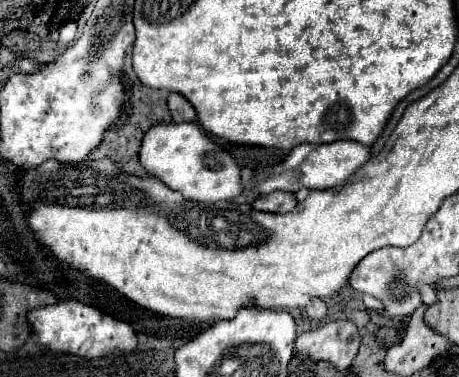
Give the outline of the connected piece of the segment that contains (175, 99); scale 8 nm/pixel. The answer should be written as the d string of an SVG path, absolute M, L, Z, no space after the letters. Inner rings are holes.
M170 93L168 95L168 109L172 113L174 123L184 123L184 121L194 121L196 119L194 107L180 93Z

